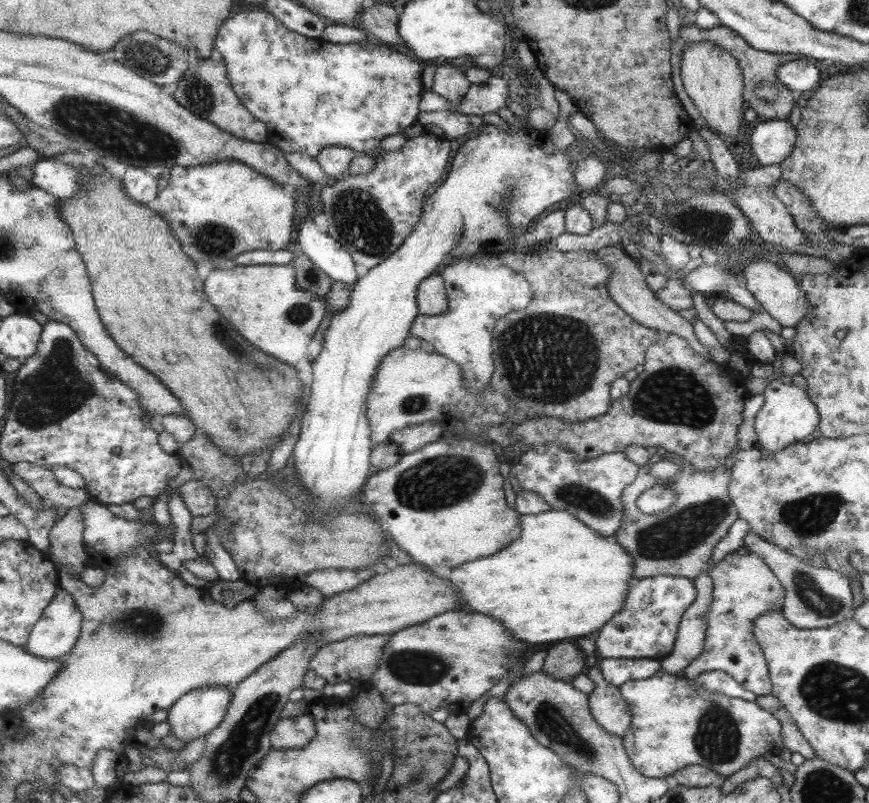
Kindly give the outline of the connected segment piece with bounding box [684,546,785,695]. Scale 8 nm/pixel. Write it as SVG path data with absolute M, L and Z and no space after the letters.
M746 546L724 556L708 573L714 581L714 590L712 590L712 602L710 602L711 608L706 615L708 626L706 626L704 652L686 666L684 675L686 678L695 679L708 671L722 671L732 675L746 690L754 691L754 694L772 694L772 676L761 644L754 636L754 621L757 621L759 617L769 615L771 612L782 611L785 602L784 587L762 558Z

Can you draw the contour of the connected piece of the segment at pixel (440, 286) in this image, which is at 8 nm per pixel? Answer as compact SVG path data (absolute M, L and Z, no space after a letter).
M433 274L421 282L417 292L417 304L420 315L434 316L446 312L449 308L449 297L441 275Z

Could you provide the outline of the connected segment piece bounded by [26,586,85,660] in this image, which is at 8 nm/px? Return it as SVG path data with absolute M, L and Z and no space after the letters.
M61 586L26 647L42 658L65 658L81 640L84 621L85 615L78 607L77 599Z

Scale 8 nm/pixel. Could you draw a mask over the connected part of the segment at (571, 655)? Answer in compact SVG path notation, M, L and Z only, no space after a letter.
M557 643L547 651L540 671L570 683L574 676L582 672L582 668L584 668L584 658L580 650L576 650L574 644Z

